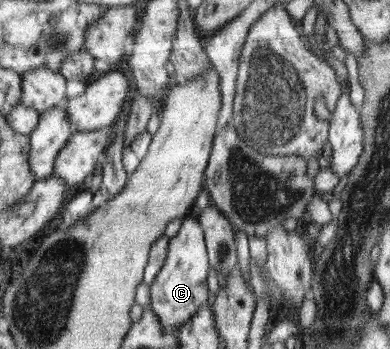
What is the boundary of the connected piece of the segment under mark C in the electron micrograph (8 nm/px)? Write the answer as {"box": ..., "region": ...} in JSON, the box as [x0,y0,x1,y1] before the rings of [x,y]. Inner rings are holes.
{"box":[148,217,211,333],"region":[[[184,217],[180,230],[168,241],[168,254],[163,268],[150,285],[151,304],[148,307],[157,314],[163,333],[179,329],[189,322],[203,306],[207,306],[211,298],[207,284],[209,267],[203,228],[197,219]]]}

